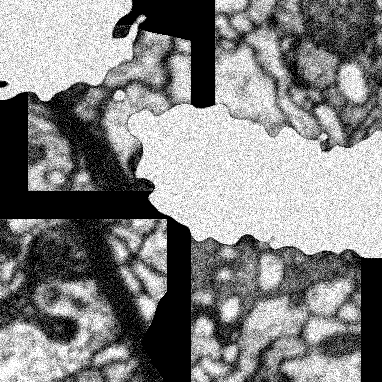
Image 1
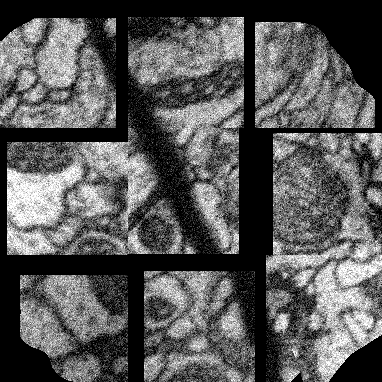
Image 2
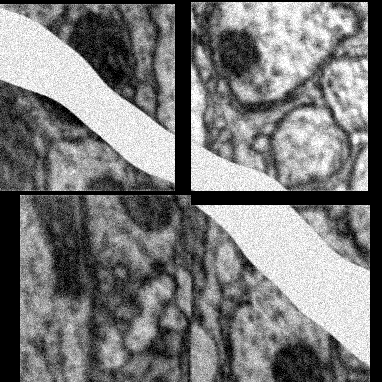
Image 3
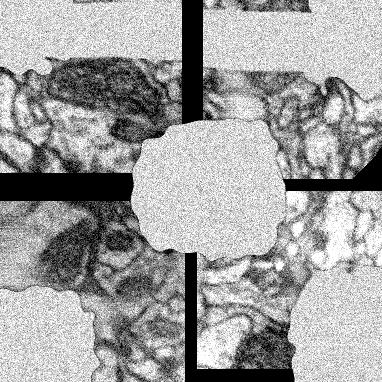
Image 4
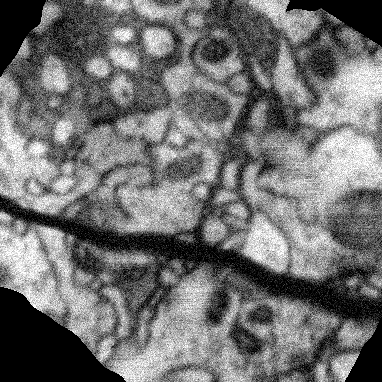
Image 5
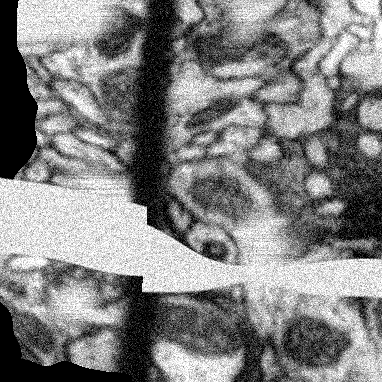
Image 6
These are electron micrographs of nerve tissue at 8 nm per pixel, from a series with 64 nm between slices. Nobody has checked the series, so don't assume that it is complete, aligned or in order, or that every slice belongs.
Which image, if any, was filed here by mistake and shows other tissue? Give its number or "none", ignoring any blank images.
3

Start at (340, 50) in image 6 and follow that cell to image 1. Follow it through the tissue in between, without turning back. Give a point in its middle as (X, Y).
(231, 354)

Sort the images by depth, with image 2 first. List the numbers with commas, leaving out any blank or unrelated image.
2, 4, 5, 1, 6

